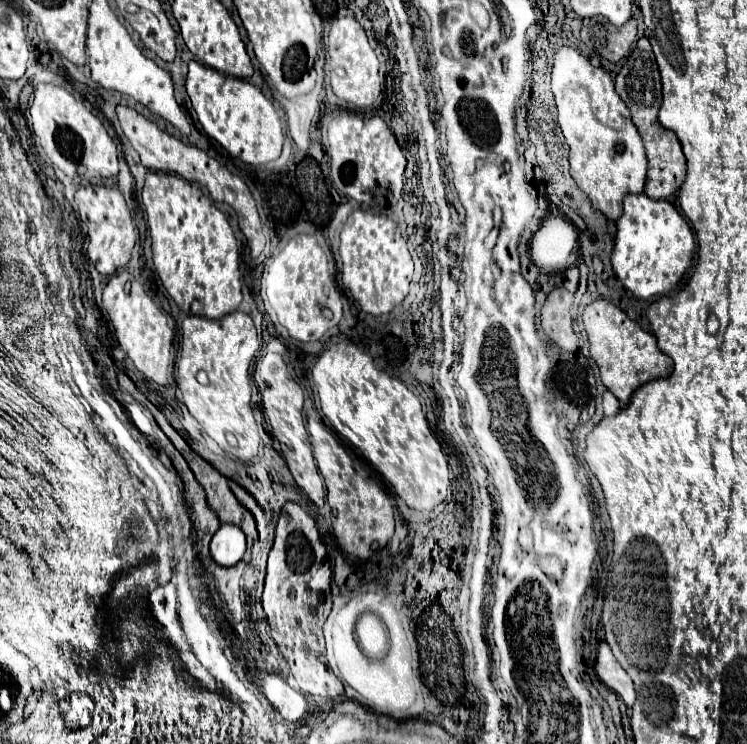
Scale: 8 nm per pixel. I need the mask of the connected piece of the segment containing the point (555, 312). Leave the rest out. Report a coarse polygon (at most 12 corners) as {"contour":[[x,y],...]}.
{"contour":[[555,288],[541,308],[545,334],[563,350],[577,344],[573,294]]}

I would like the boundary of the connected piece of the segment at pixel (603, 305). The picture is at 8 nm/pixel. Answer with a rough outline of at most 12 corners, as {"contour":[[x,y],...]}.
{"contour":[[609,300],[583,324],[601,382],[621,404],[673,360]]}

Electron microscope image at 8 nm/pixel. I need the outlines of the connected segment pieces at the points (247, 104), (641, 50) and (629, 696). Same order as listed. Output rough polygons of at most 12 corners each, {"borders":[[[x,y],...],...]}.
{"borders":[[[191,60],[207,136],[253,166],[281,156],[279,114],[251,82]],[[649,40],[615,78],[649,160],[645,194],[685,182],[677,136],[657,120],[661,78]],[[607,642],[599,644],[595,672],[625,702],[635,702],[633,680]]]}

